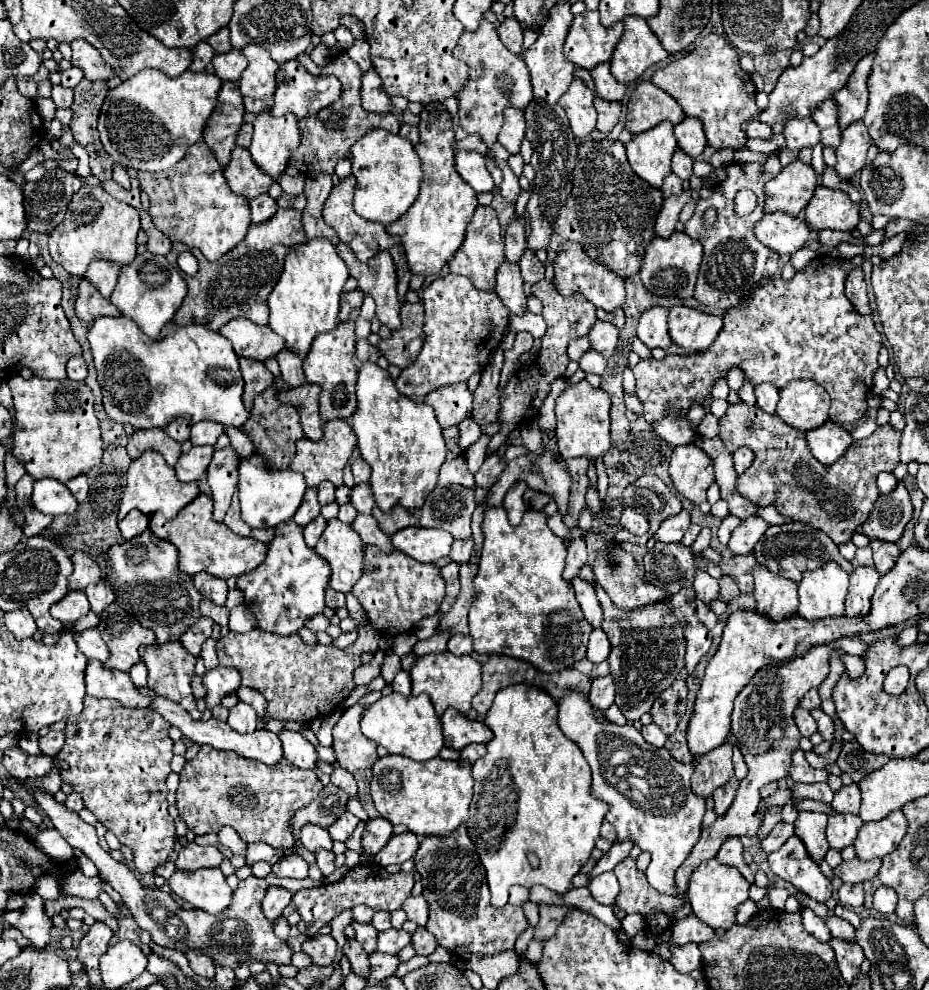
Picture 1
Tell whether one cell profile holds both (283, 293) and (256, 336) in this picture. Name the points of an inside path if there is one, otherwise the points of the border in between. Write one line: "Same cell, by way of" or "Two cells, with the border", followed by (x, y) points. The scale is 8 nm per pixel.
Two cells, with the border (268, 324), (274, 333), (285, 339), (285, 349), (280, 351), (276, 358)

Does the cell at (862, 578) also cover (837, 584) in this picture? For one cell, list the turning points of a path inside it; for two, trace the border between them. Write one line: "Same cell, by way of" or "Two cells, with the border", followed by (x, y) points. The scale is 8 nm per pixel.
Two cells, with the border (844, 615), (845, 598), (848, 594), (849, 589), (849, 574)

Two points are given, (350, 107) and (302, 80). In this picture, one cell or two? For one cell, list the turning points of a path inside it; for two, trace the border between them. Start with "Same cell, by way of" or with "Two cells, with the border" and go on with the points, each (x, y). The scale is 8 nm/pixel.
Two cells, with the border (297, 60), (310, 73), (317, 76), (333, 75), (341, 83), (340, 98), (333, 105), (324, 107), (322, 113)

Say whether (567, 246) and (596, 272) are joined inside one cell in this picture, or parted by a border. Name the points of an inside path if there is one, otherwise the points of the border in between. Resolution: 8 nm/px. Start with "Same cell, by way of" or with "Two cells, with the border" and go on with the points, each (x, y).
Same cell, by way of (577, 264)

